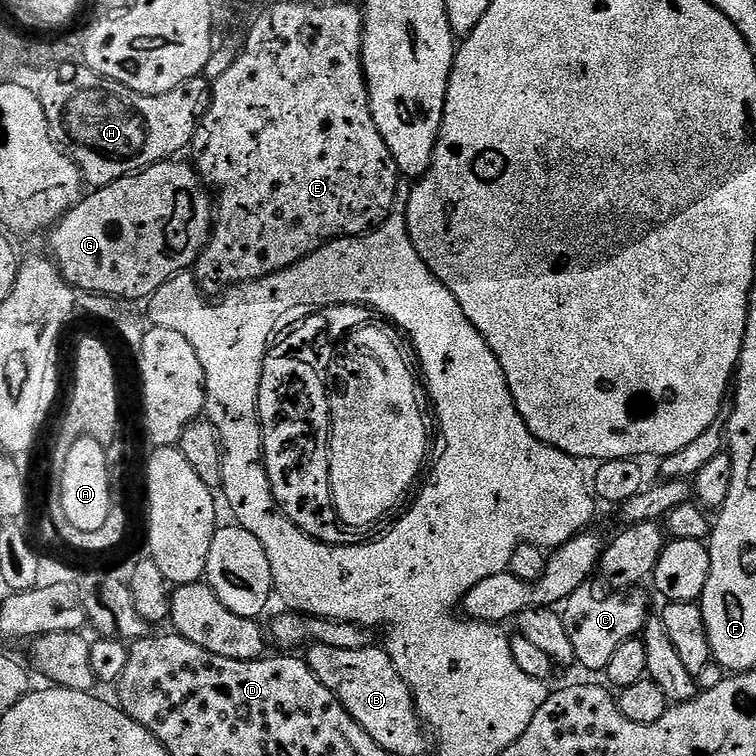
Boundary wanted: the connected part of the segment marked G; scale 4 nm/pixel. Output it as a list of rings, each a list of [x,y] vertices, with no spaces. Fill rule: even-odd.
[[[176,158],[163,160],[132,176],[118,178],[118,182],[110,182],[105,188],[89,191],[51,229],[51,259],[73,288],[144,302],[156,293],[162,282],[195,265],[212,235],[214,200],[195,167],[180,162]]]

